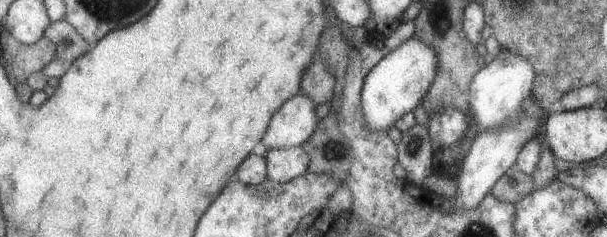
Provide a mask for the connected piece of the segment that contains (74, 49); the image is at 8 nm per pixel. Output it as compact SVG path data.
M66 19L54 21L45 36L57 44L57 56L64 62L63 67L66 70L84 54L84 48L89 44Z

